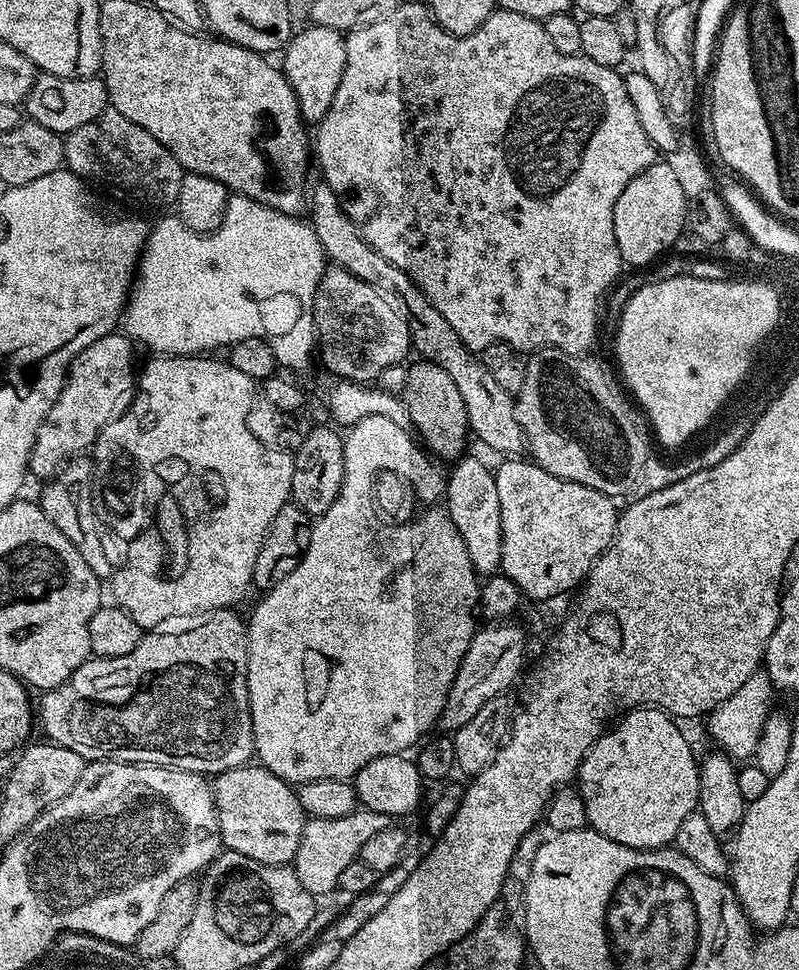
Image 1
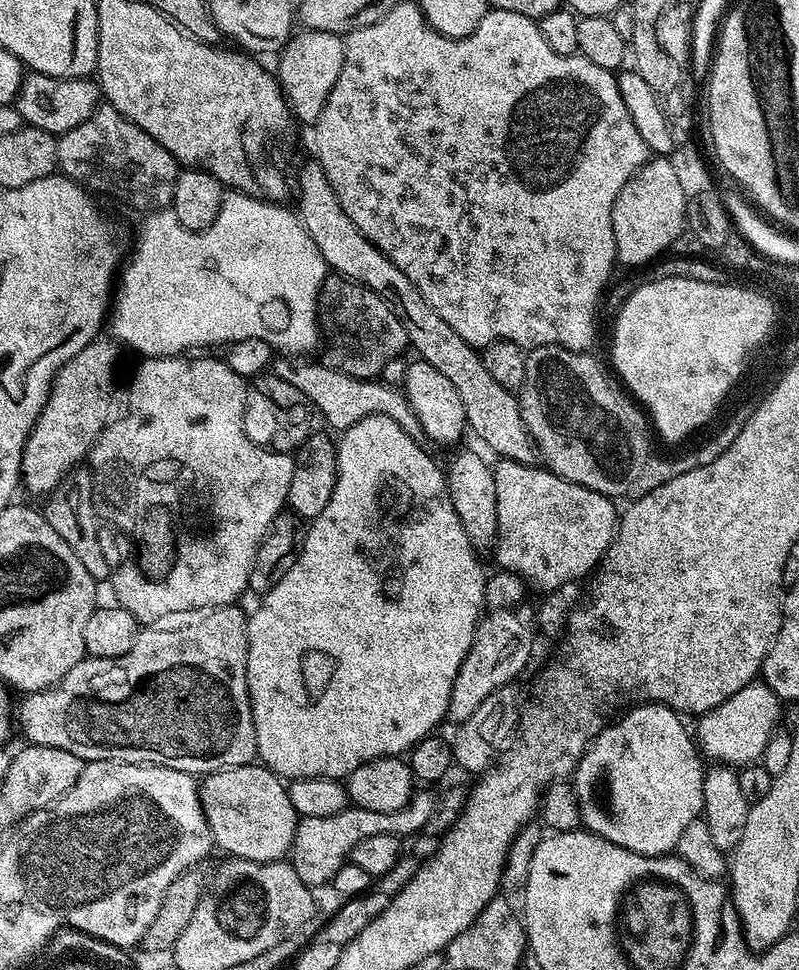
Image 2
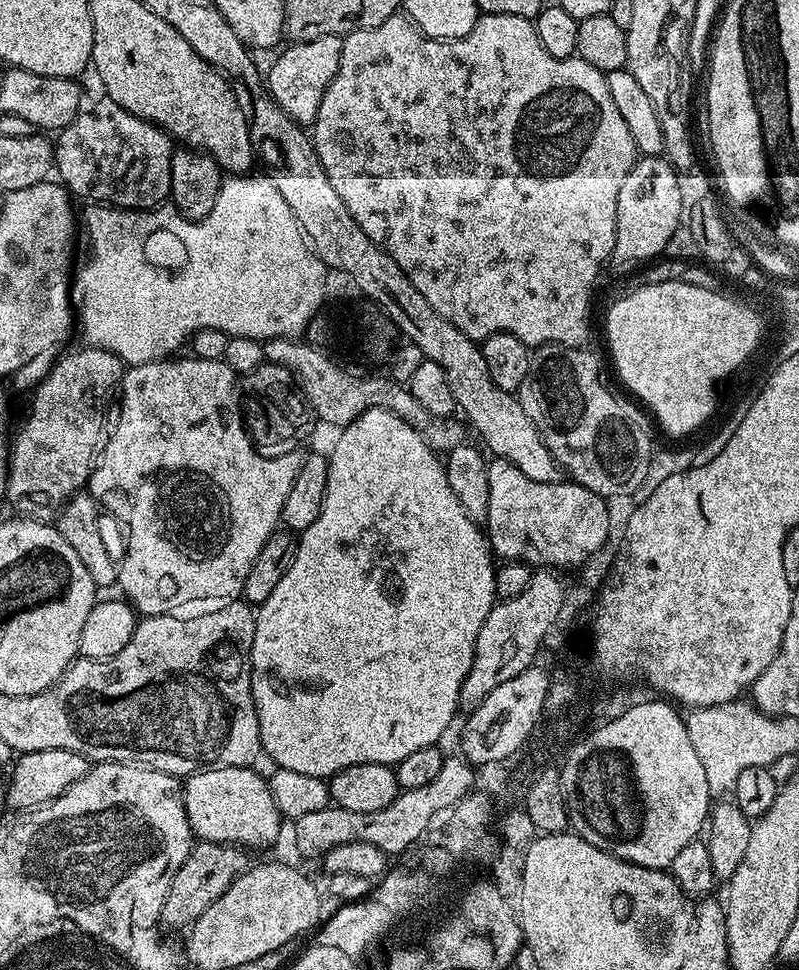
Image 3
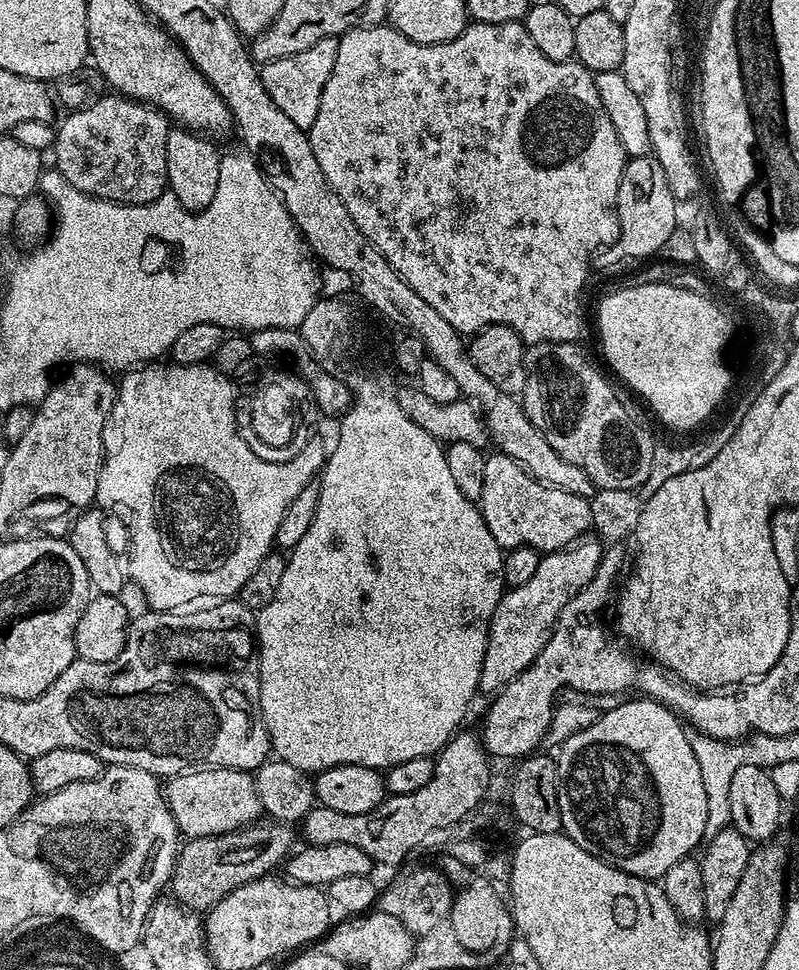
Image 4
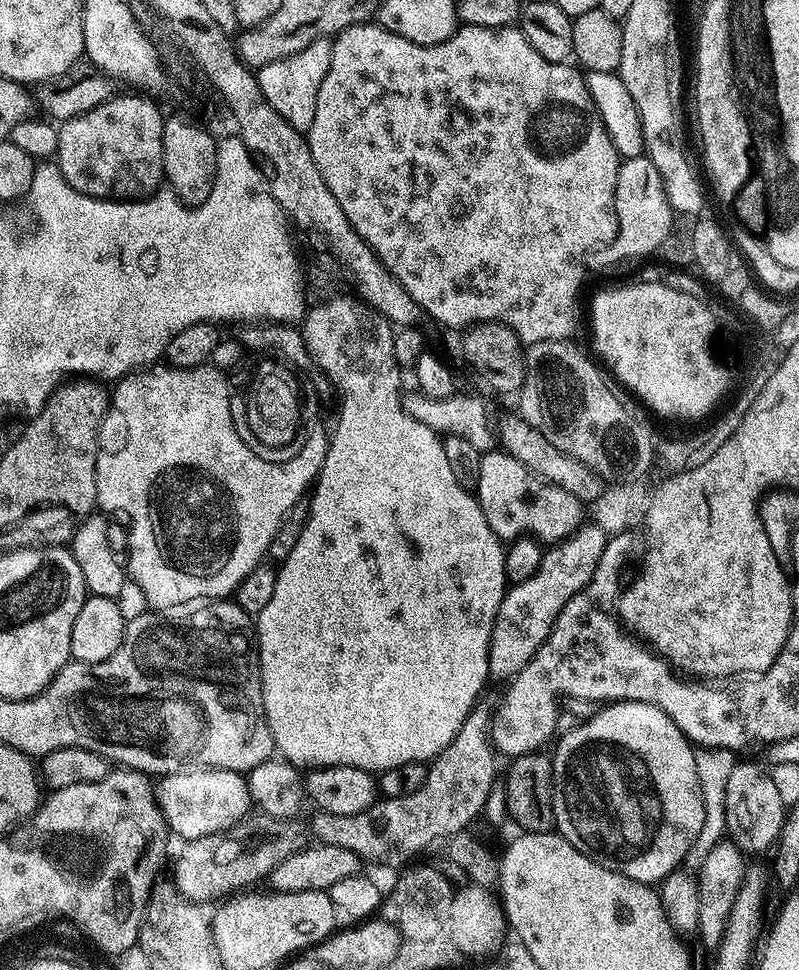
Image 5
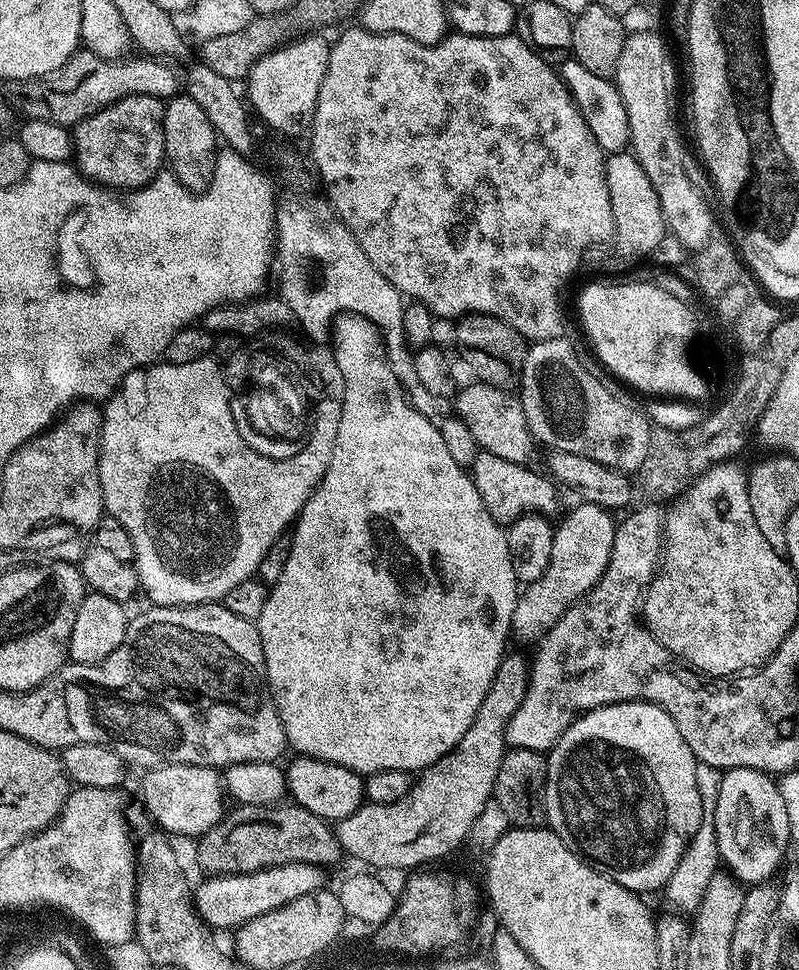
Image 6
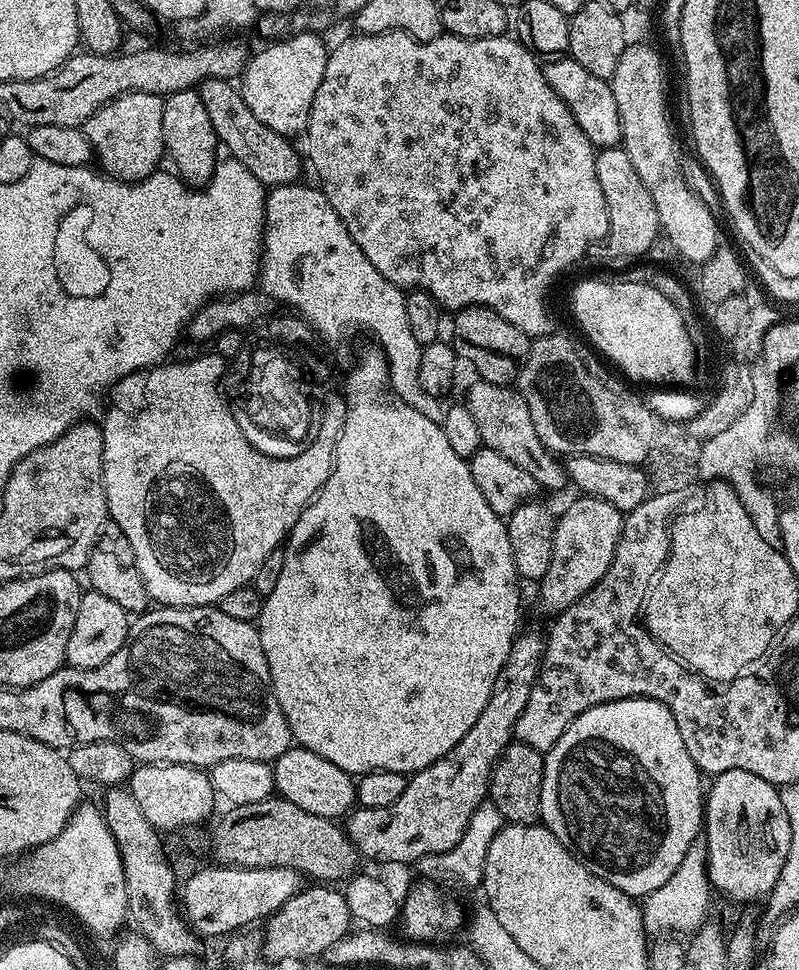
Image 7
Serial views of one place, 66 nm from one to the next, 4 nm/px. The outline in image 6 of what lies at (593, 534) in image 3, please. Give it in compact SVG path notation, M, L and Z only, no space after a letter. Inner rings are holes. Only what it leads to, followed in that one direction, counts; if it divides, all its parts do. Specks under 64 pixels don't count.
M479 451L472 467L472 477L490 516L501 524L509 524L524 515L550 516L558 506L557 487L543 473L538 474L529 465L509 462L489 452Z

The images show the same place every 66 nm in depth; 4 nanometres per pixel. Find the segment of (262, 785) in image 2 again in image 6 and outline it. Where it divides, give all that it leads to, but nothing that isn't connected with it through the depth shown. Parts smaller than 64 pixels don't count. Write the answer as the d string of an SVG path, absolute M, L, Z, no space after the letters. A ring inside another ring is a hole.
M167 764L161 768L153 768L143 773L144 781L140 784L140 792L144 795L144 808L157 820L165 833L177 832L180 836L199 838L211 828L221 823L225 815L226 784L221 773L214 768L199 768L193 764Z

